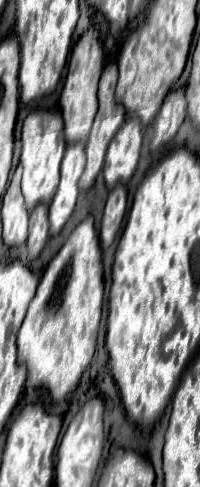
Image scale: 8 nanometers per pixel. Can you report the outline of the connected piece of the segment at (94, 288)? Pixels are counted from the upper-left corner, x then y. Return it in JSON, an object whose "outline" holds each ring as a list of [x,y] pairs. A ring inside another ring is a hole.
{"outline":[[[86,218],[68,238],[68,242],[60,248],[54,260],[44,270],[38,292],[28,308],[28,314],[18,332],[18,360],[28,368],[28,388],[46,388],[52,396],[54,404],[64,402],[80,384],[84,370],[90,366],[96,350],[98,326],[102,318],[102,302],[104,302],[104,270],[102,270],[102,252],[100,240],[94,226],[94,218]]]}

